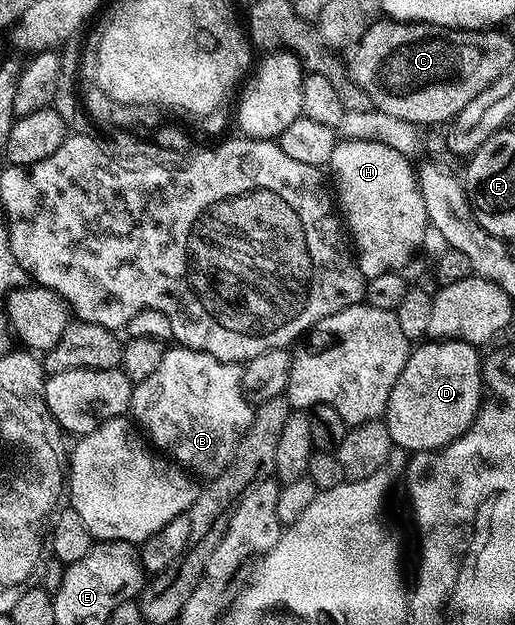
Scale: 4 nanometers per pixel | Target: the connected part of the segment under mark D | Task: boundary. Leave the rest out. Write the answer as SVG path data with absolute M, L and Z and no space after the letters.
M455 338L427 340L412 349L393 392L389 392L385 415L389 436L398 449L442 450L469 429L485 397L484 359L479 354L476 347Z

